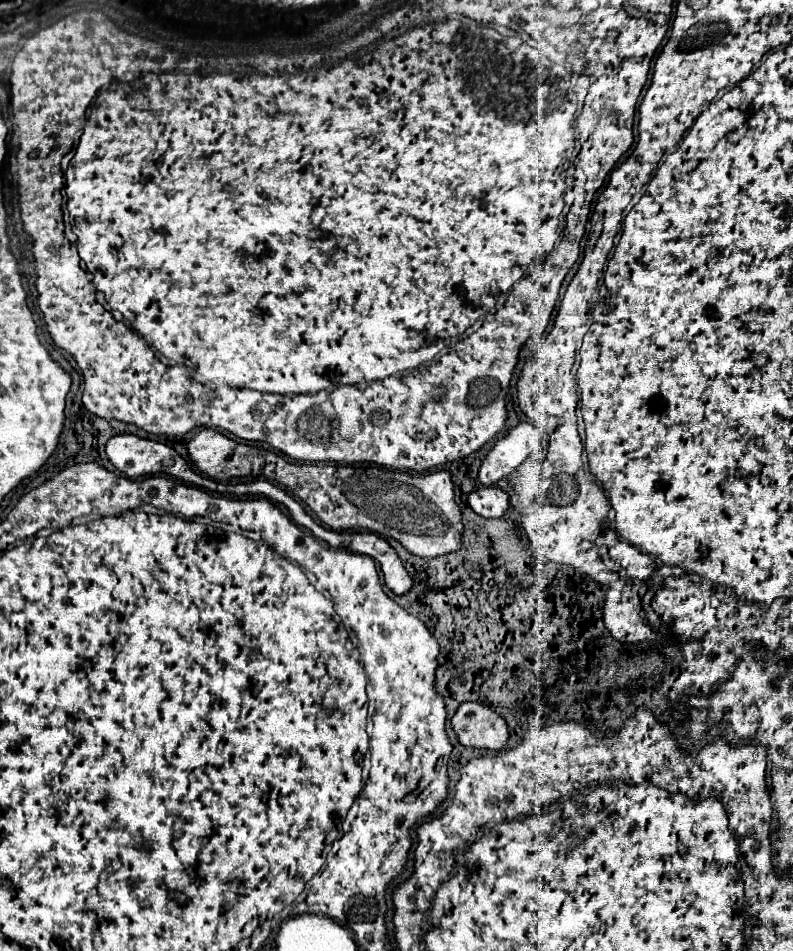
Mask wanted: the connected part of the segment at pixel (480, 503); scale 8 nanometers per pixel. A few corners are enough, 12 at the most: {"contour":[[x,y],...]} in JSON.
{"contour":[[496,486],[470,492],[468,506],[484,518],[500,518],[508,494]]}

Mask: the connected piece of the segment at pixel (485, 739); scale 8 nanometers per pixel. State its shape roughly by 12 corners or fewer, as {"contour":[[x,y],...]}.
{"contour":[[464,702],[450,720],[460,744],[500,750],[506,720],[490,706]]}

